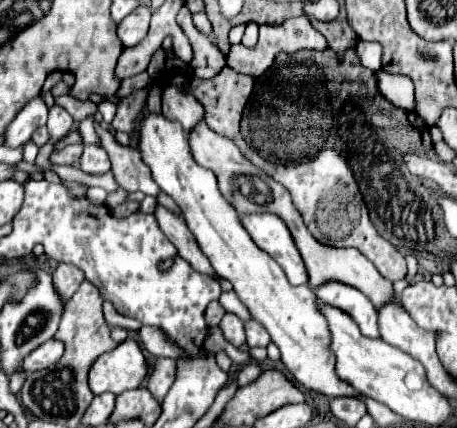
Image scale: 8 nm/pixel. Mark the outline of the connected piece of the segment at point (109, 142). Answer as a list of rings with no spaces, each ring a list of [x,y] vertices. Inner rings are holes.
[[[94,121],[95,130],[101,137],[101,145],[105,147],[105,151],[111,157],[111,171],[115,175],[115,181],[121,189],[125,189],[127,193],[133,191],[141,191],[145,195],[157,197],[161,193],[161,189],[153,183],[149,169],[145,169],[145,163],[141,163],[139,151],[131,149],[131,147],[123,147],[115,141],[115,137],[105,131],[100,124]]]

